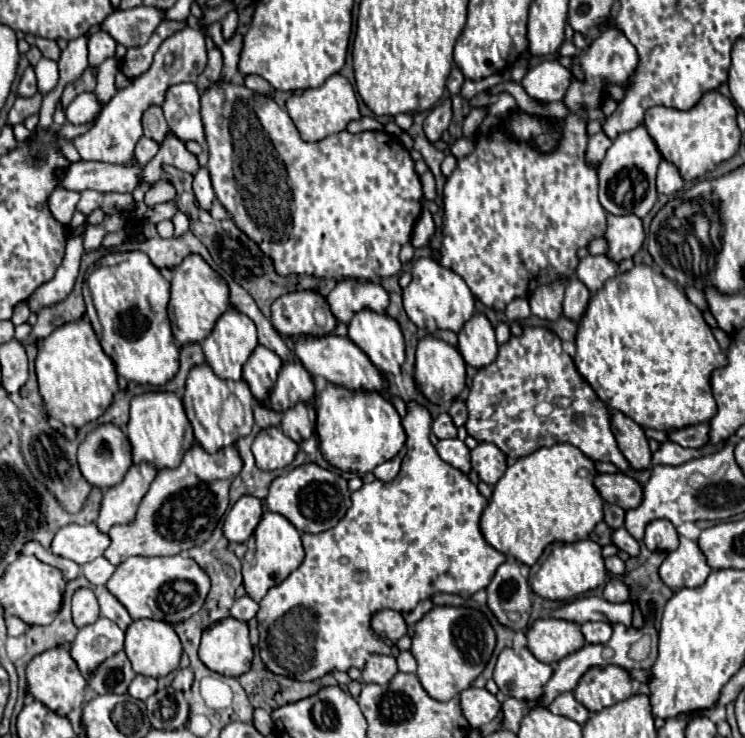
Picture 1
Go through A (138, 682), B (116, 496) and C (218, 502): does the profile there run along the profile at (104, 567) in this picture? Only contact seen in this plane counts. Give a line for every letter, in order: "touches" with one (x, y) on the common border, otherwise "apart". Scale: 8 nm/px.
A: apart
B: apart
C: touches (108, 560)

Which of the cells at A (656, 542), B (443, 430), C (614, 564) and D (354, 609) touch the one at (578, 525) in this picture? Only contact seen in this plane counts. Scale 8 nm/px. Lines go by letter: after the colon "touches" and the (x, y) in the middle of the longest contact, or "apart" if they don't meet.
A: apart
B: apart
C: apart
D: touches (484, 536)

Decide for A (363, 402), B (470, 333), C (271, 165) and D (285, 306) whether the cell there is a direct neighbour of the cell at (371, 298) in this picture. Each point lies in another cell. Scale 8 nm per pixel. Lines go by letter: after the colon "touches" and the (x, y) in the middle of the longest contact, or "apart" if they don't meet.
A: apart
B: apart
C: touches (358, 278)
D: touches (334, 316)

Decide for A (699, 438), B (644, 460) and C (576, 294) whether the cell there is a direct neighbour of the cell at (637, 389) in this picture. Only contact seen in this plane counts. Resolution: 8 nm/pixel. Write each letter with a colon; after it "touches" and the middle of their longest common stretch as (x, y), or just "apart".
A: touches (687, 425)
B: touches (627, 417)
C: touches (585, 309)

